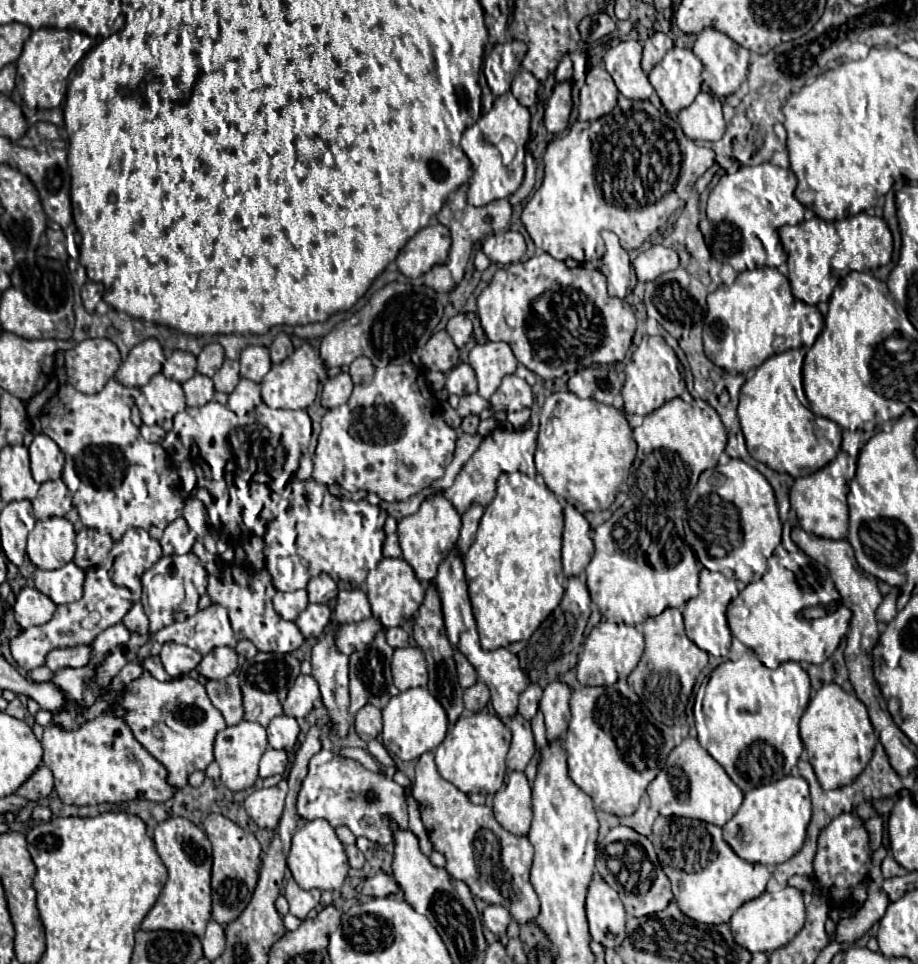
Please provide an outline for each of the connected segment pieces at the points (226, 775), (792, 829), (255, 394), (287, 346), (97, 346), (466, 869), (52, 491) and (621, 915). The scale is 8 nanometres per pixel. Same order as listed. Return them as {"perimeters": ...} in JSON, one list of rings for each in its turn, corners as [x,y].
{"perimeters":[[[[242,721],[234,727],[226,727],[224,731],[220,731],[216,735],[214,755],[216,755],[216,763],[220,765],[220,771],[222,771],[222,783],[230,791],[242,791],[242,789],[252,787],[258,777],[258,763],[260,763],[260,757],[266,751],[266,747],[268,747],[266,729],[258,723]]],[[[782,777],[770,785],[756,787],[744,795],[744,803],[738,813],[722,827],[726,843],[738,857],[750,863],[778,865],[788,861],[806,839],[806,827],[810,823],[810,793],[808,783],[802,777]]],[[[240,379],[236,389],[228,395],[228,409],[232,409],[238,417],[246,415],[254,407],[262,403],[260,397],[260,385],[250,381],[250,379]]],[[[278,333],[276,339],[274,339],[272,345],[270,345],[272,363],[280,363],[280,361],[284,361],[292,351],[294,351],[294,347],[292,347],[290,335],[286,335],[286,333]]],[[[86,339],[66,351],[68,383],[80,393],[94,395],[114,377],[120,363],[118,347],[110,339]]],[[[432,751],[424,753],[416,763],[412,797],[420,805],[422,823],[434,849],[446,857],[446,871],[454,879],[464,881],[472,895],[480,897],[488,905],[502,905],[508,909],[518,925],[534,925],[534,919],[540,913],[540,903],[528,877],[534,855],[530,839],[526,835],[518,837],[500,827],[488,805],[472,805],[466,793],[442,779]]],[[[62,479],[42,483],[38,497],[32,501],[32,505],[36,519],[48,519],[54,515],[62,517],[73,507],[71,493]]],[[[596,873],[586,895],[590,937],[604,947],[618,947],[626,939],[626,909],[618,893]]]]}

